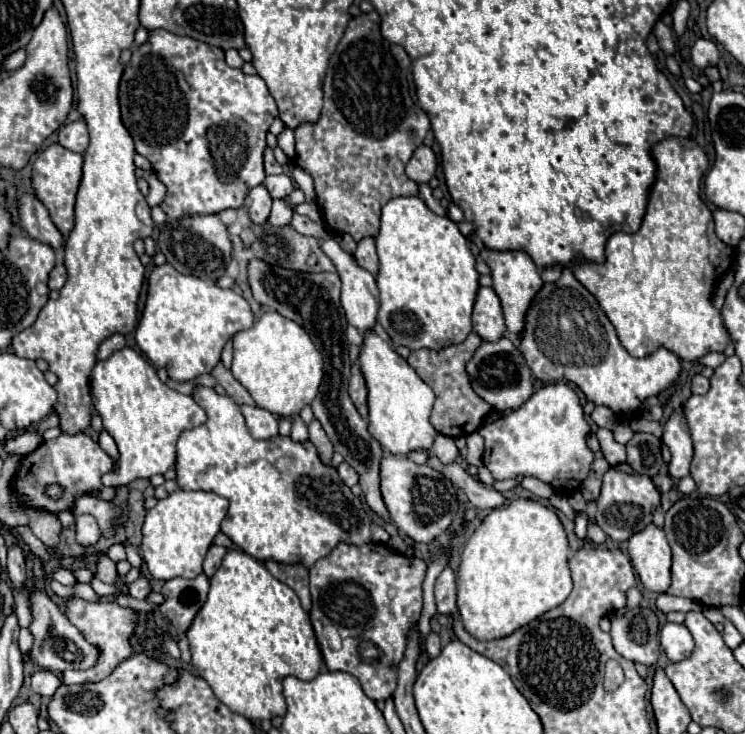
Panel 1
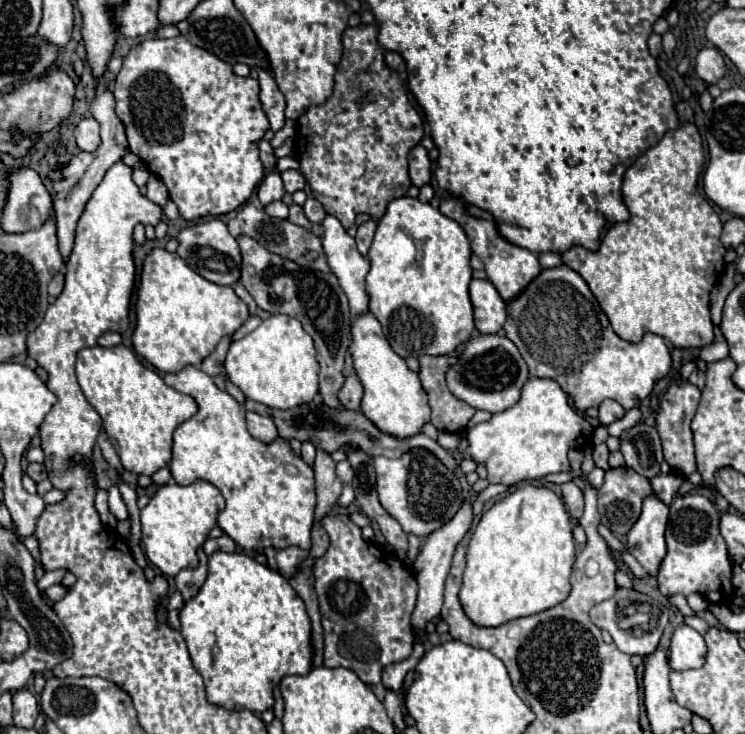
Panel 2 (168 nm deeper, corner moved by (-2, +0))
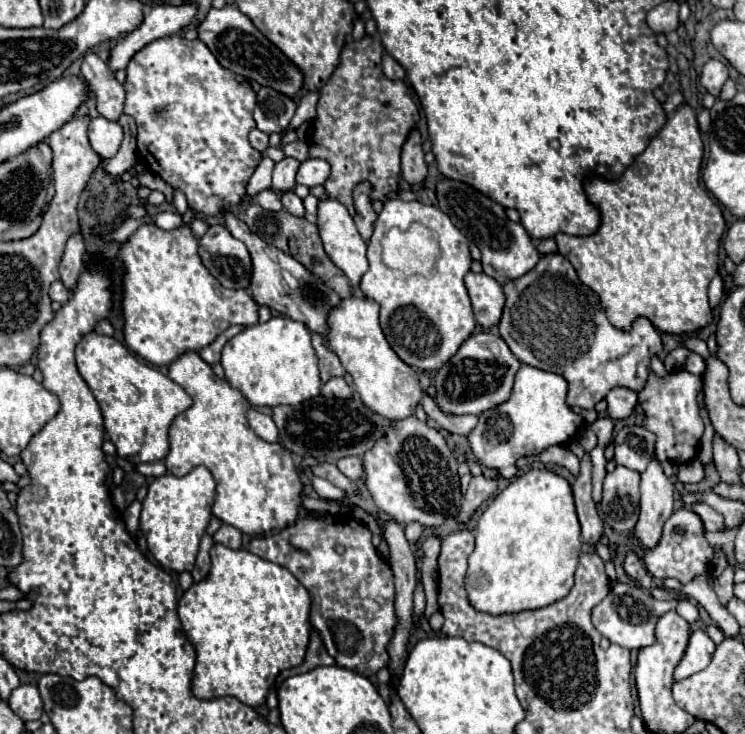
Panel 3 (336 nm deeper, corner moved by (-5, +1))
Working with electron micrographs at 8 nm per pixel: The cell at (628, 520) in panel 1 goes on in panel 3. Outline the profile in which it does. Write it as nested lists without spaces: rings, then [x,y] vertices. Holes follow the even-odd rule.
[[[616,466],[614,472],[606,474],[604,496],[600,502],[600,514],[604,524],[612,530],[626,534],[636,526],[638,504],[640,504],[640,474],[624,466]]]

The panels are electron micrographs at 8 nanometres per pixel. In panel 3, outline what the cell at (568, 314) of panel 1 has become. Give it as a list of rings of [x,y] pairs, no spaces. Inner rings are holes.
[[[560,254],[542,256],[540,262],[522,278],[504,284],[506,306],[500,320],[500,336],[506,340],[514,356],[528,366],[560,374],[568,382],[568,404],[584,410],[592,410],[600,400],[606,398],[608,390],[622,386],[640,392],[646,386],[650,374],[650,358],[662,352],[662,340],[658,330],[646,320],[638,318],[630,332],[616,330],[600,306],[594,290],[584,286],[574,270],[574,266]]]

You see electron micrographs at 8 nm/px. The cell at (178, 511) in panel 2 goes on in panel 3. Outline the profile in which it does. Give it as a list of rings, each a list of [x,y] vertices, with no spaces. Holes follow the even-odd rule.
[[[204,466],[194,468],[190,474],[178,478],[164,474],[148,486],[148,496],[142,502],[140,530],[148,542],[152,556],[168,570],[190,572],[196,562],[200,538],[212,518],[212,502],[216,496],[216,480]]]

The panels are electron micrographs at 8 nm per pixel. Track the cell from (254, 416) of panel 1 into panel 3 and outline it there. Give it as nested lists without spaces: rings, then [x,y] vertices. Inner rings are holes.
[[[248,410],[248,424],[262,440],[266,440],[266,442],[276,442],[278,440],[276,424],[268,414],[262,414],[258,410]]]

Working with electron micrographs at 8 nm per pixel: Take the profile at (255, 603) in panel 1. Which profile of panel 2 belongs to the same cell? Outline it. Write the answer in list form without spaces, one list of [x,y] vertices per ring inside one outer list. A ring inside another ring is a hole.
[[[215,551],[209,557],[207,581],[179,611],[179,631],[189,647],[195,669],[203,681],[209,677],[205,685],[209,703],[263,713],[273,707],[273,687],[285,675],[307,675],[311,671],[311,621],[303,599],[293,591],[281,573],[271,571],[253,557],[243,555],[245,553]]]

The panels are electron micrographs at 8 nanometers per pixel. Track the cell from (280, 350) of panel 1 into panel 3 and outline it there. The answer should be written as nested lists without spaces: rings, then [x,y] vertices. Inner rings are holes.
[[[272,316],[268,322],[254,324],[236,334],[222,350],[222,368],[228,384],[240,390],[254,406],[292,406],[316,398],[322,390],[310,330],[288,316]]]

